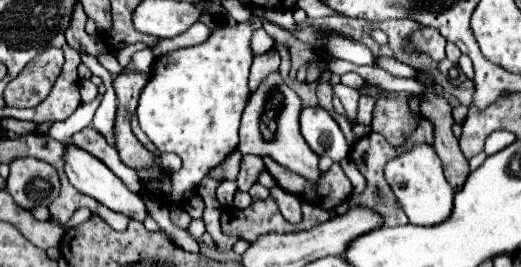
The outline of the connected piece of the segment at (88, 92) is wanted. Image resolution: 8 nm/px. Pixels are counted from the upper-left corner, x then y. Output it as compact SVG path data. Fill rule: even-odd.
M91 80L81 81L80 94L82 102L89 103L98 95L98 87Z

